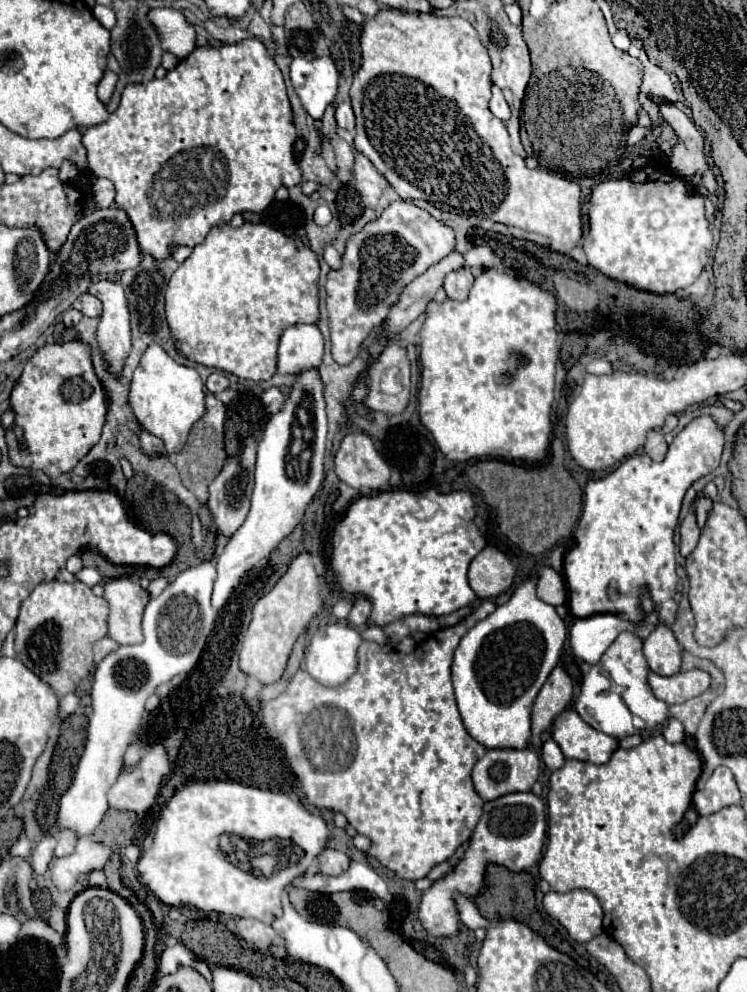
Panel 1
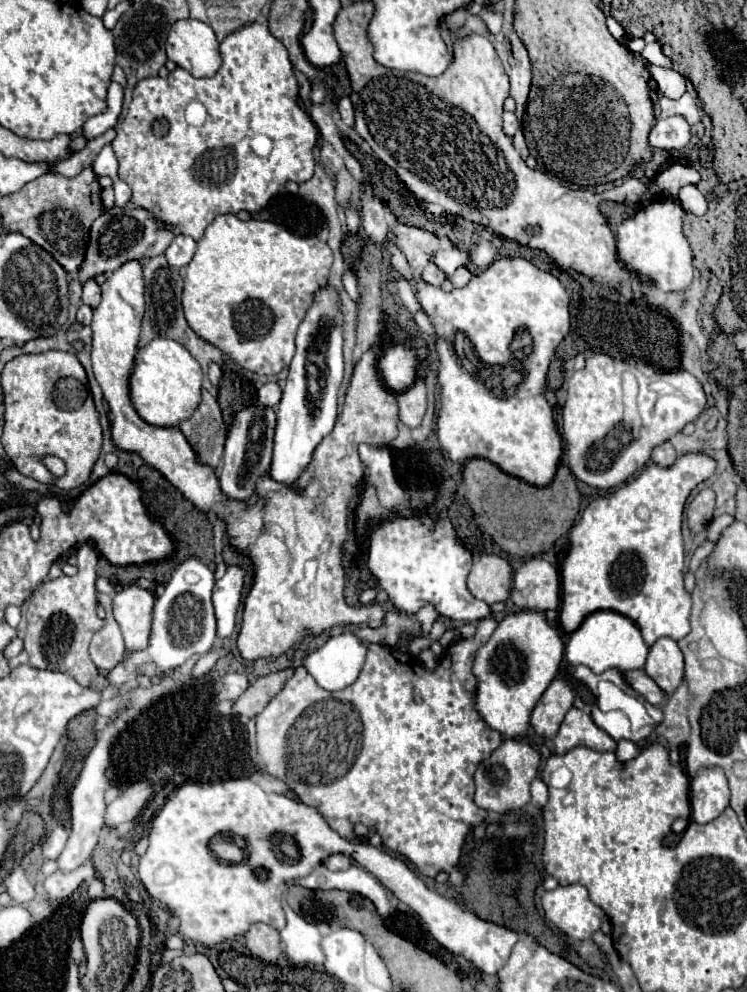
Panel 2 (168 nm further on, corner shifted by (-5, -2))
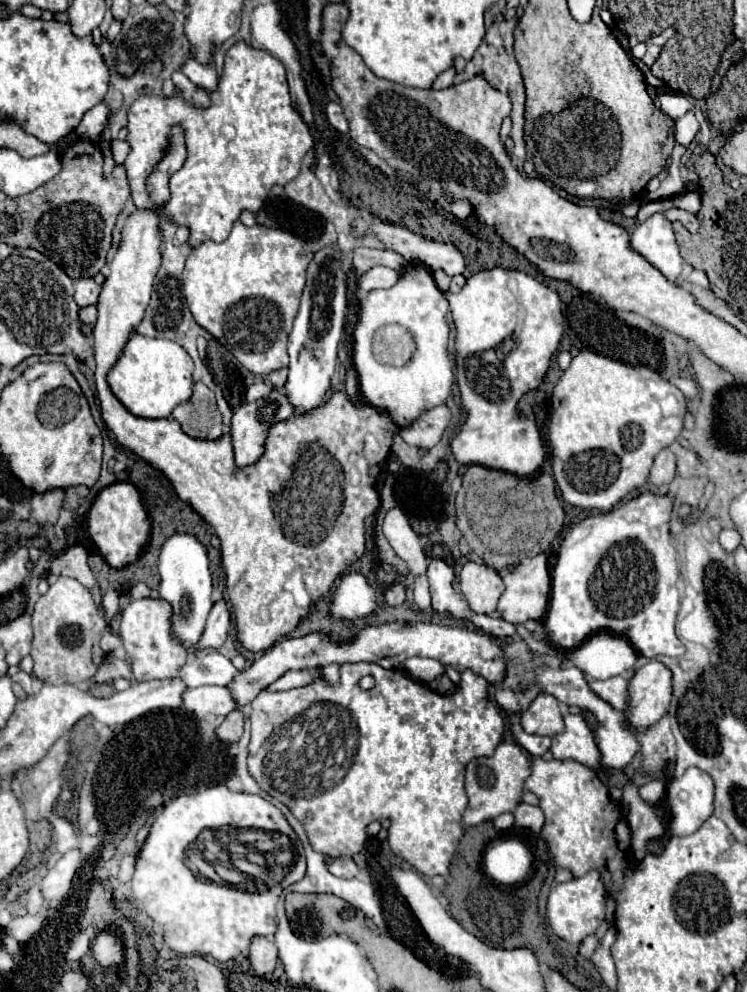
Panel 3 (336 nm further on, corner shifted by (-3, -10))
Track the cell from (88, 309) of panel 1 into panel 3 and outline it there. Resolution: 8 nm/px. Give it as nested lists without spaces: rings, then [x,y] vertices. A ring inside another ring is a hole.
[[[81,278],[81,280],[77,280],[75,302],[77,302],[79,306],[97,304],[97,300],[99,300],[99,292],[101,292],[101,286],[97,286],[97,284],[93,282],[93,278]]]

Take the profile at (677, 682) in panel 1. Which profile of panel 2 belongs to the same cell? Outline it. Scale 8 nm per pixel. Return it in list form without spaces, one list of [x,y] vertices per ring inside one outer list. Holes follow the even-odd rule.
[[[643,668],[627,672],[627,674],[625,674],[625,680],[627,680],[649,704],[659,706],[659,704],[665,704],[665,702],[669,700],[669,694],[665,694],[665,692],[645,674]]]

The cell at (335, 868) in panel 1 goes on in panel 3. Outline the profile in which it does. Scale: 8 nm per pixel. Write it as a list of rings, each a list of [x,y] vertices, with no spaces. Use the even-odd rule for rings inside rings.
[[[333,858],[329,862],[329,872],[343,878],[353,878],[359,874],[359,866],[351,858]]]

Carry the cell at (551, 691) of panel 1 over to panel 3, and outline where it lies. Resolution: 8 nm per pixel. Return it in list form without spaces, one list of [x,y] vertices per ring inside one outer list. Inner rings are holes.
[[[539,694],[521,714],[521,726],[527,734],[555,736],[563,732],[563,716],[559,702],[553,696]]]

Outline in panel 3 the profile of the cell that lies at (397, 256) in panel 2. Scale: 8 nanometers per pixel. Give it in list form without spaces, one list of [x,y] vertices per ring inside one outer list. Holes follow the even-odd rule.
[[[493,268],[473,274],[471,278],[467,278],[467,284],[463,286],[461,292],[457,294],[447,292],[445,296],[449,300],[457,330],[455,378],[461,392],[461,406],[467,412],[467,422],[461,426],[459,434],[451,440],[451,452],[455,460],[459,460],[461,464],[481,464],[523,478],[533,476],[545,460],[545,446],[535,420],[519,418],[515,406],[525,392],[535,390],[541,384],[551,364],[551,358],[559,348],[559,340],[563,334],[563,314],[559,294],[543,286],[525,272]]]

